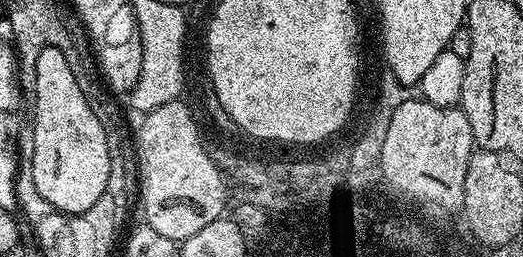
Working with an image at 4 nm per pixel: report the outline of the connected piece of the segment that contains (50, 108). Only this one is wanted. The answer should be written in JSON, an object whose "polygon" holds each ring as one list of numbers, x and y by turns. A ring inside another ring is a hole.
{"polygon":[[45,46,43,52,39,52,34,78,35,96,31,99,31,105,37,109,37,186,41,186,41,194,45,194,45,198,53,198,57,206,65,206,65,210,85,210,97,194,108,188,111,156,107,152,107,132,103,132,99,116,91,112,91,104,87,104,67,58,59,48]]}

